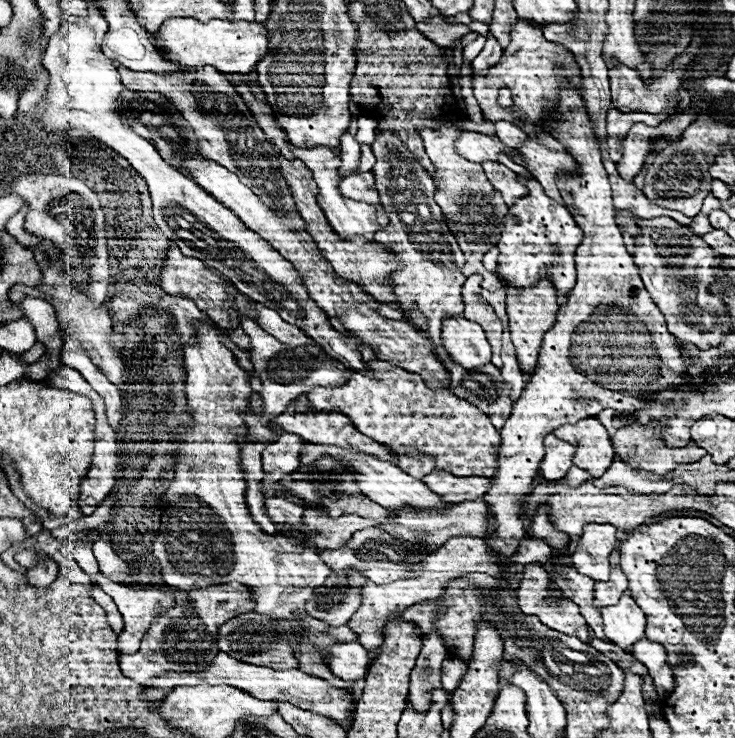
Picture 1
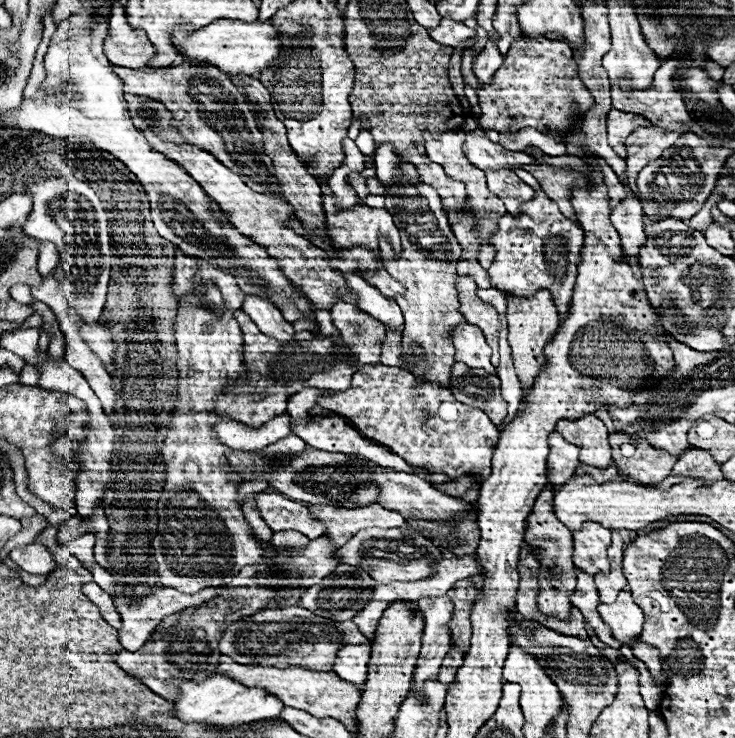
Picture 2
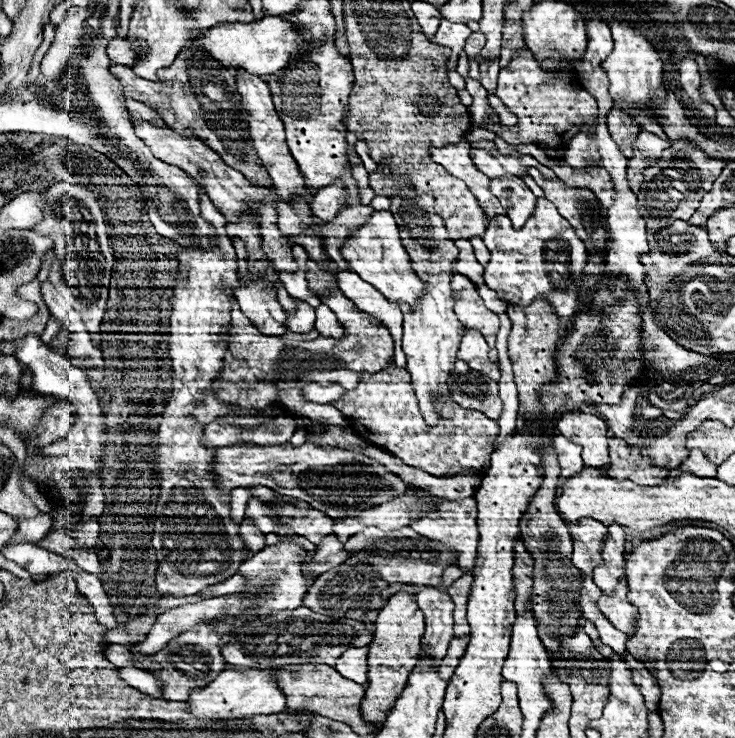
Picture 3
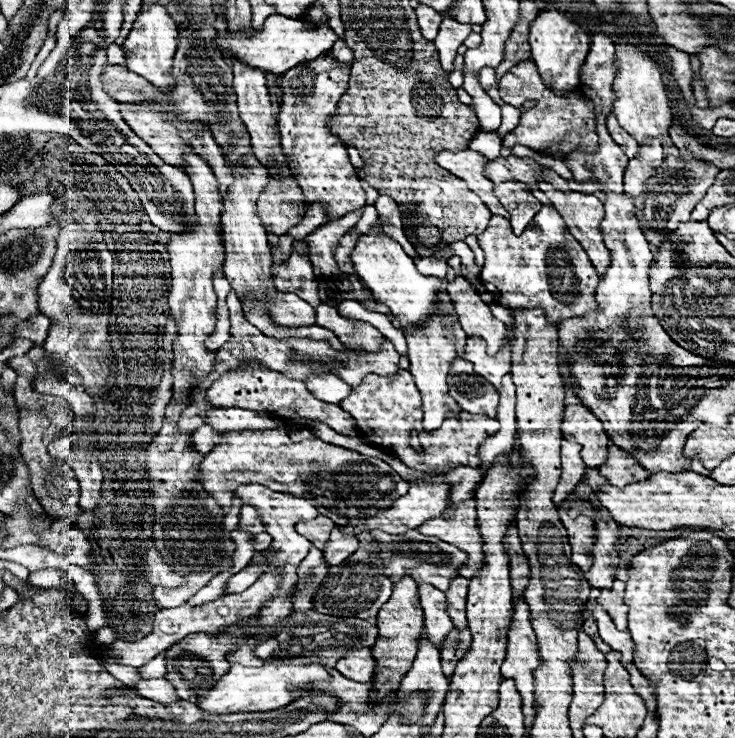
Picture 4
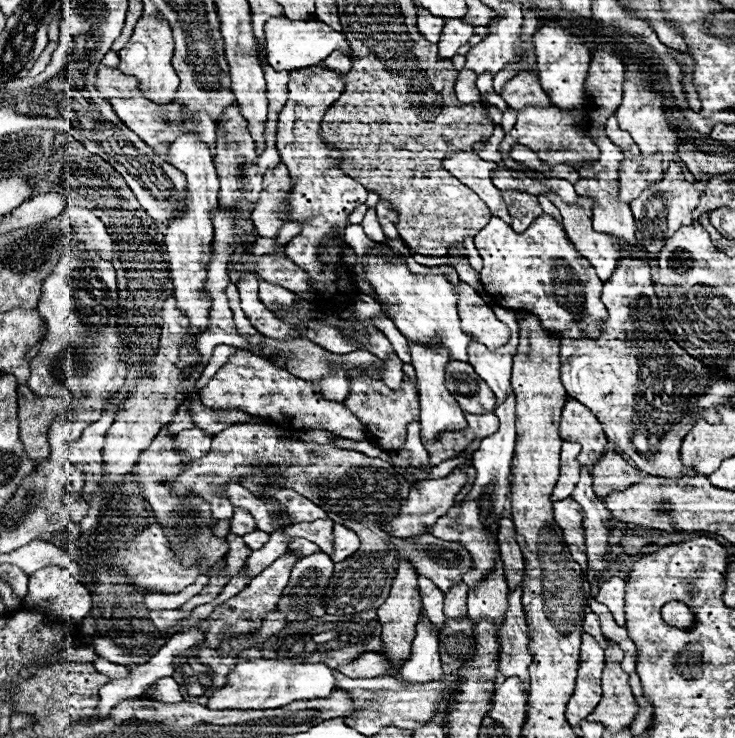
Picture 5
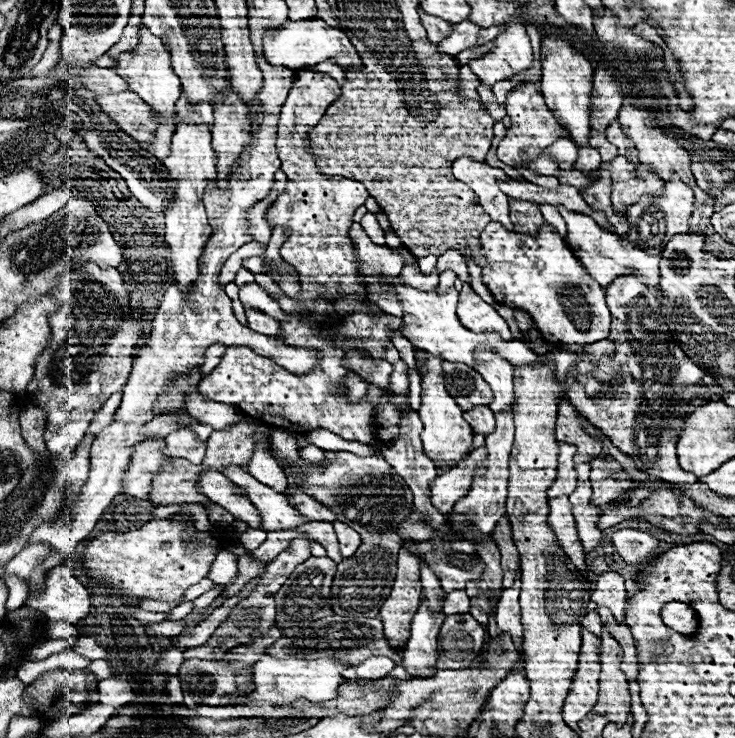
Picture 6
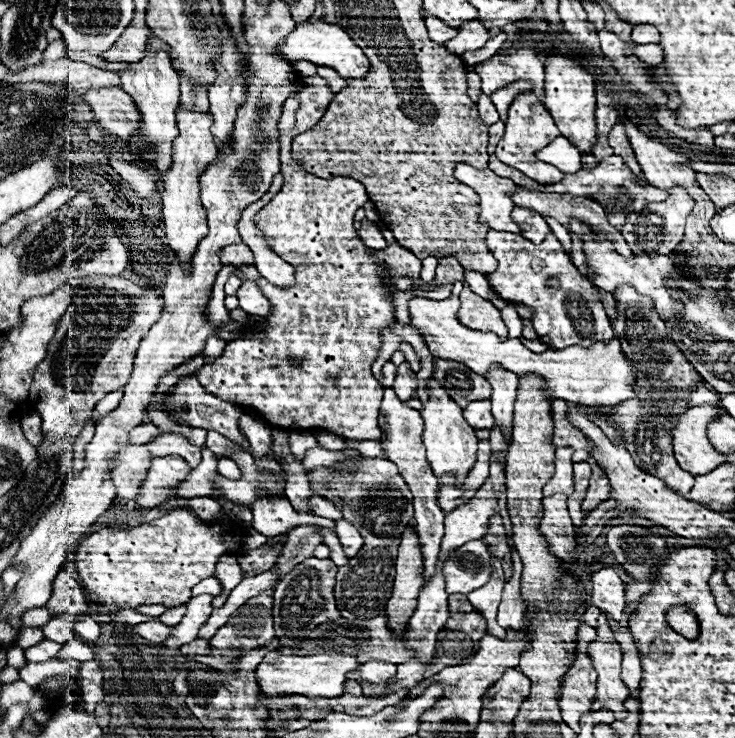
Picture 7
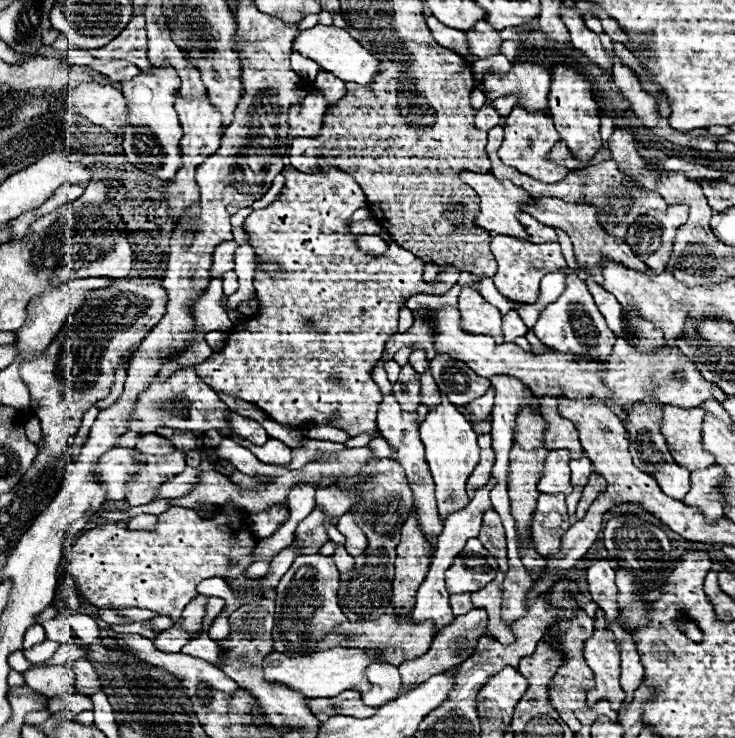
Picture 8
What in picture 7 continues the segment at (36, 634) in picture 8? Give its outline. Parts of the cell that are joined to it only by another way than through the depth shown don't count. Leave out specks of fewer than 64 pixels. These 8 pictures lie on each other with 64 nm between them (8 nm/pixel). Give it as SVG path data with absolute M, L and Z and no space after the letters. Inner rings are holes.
M22 628L22 636L18 638L18 646L22 646L24 650L30 648L30 646L36 646L38 642L44 640L44 634L42 634L42 628Z

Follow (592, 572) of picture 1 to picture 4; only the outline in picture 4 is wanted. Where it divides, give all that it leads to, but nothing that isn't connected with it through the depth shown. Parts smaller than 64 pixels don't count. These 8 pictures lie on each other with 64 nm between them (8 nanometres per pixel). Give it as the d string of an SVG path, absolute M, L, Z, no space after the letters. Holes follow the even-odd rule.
M562 502L558 506L558 512L564 528L568 530L568 540L572 544L572 560L576 566L588 572L592 566L590 544L594 542L590 540L590 536L594 536L594 524L588 516L576 516L576 518L568 516L568 502Z

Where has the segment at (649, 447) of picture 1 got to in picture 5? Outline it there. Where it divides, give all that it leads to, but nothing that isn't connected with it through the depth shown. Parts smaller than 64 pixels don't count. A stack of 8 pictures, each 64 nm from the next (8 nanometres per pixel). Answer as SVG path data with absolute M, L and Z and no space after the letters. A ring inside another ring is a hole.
M606 452L600 462L592 468L592 480L594 480L594 492L598 500L606 500L604 496L612 494L614 490L622 492L630 484L636 484L642 480L642 472L632 466L630 460L616 452Z

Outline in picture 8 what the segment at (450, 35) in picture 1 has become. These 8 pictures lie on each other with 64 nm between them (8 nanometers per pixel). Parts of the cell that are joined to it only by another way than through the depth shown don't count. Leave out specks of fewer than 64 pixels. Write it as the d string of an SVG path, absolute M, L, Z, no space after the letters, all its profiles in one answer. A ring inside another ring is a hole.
M476 24L474 32L466 32L470 42L470 52L478 58L490 58L500 54L500 32L492 28L492 24Z

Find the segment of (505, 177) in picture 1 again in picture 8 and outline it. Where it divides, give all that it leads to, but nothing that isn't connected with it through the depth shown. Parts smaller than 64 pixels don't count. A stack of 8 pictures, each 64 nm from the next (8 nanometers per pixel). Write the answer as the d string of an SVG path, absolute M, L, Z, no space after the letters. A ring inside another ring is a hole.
M520 214L520 222L526 226L526 232L530 234L530 242L556 242L558 240L554 228L540 224L530 214Z

